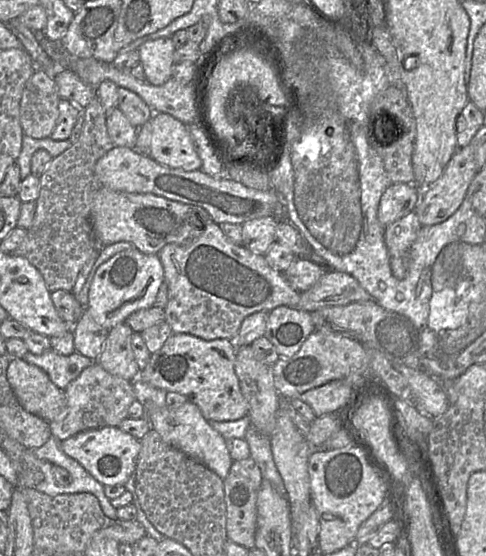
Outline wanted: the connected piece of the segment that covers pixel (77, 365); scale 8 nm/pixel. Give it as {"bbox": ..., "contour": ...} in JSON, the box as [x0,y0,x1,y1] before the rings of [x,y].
{"bbox":[22,350,93,390],"contour":[[[48,350],[41,355],[28,351],[22,359],[42,369],[50,380],[62,390],[65,390],[93,362],[78,352],[65,356],[54,350]]]}

